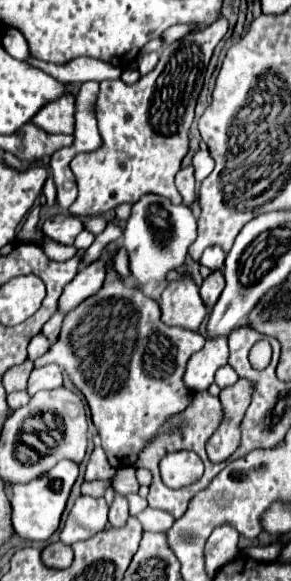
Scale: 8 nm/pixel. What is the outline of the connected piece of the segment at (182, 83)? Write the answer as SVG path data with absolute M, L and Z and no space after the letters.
M220 16L208 28L168 44L162 50L156 68L146 76L140 76L136 84L124 84L122 80L100 82L94 112L104 144L96 152L78 154L70 164L80 190L78 200L68 210L70 214L104 214L118 204L134 204L134 200L140 200L144 194L166 196L172 204L182 202L174 186L174 176L190 148L188 130L194 120L206 66L226 30L228 20Z

